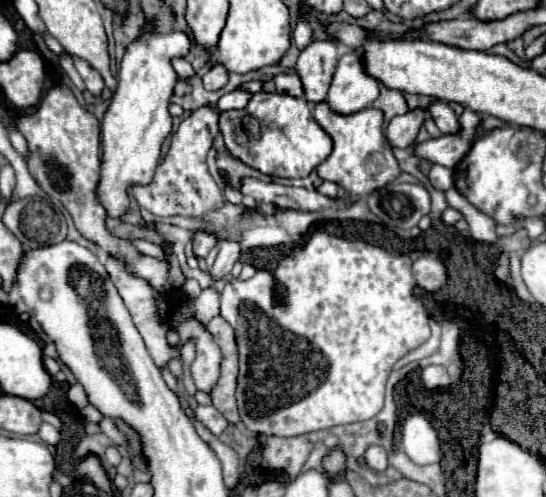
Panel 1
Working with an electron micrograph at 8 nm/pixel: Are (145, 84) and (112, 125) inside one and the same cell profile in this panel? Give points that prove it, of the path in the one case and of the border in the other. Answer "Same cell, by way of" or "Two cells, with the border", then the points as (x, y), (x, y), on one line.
Same cell, by way of (134, 113)

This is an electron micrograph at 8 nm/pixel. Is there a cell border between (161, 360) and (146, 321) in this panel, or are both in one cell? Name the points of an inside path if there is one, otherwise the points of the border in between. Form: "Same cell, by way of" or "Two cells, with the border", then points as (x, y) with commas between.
Same cell, by way of (154, 341)

